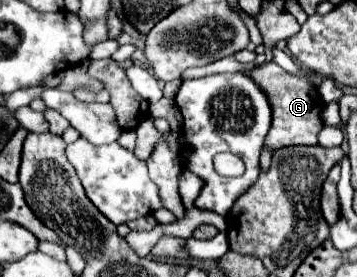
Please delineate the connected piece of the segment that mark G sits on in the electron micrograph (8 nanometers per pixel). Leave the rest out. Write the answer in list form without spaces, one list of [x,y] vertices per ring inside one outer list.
[[[265,63],[253,71],[247,71],[249,77],[253,77],[253,81],[269,95],[269,103],[273,107],[273,123],[271,129],[267,133],[267,143],[271,149],[281,149],[281,147],[289,147],[289,145],[317,145],[317,133],[321,129],[321,109],[323,109],[323,101],[319,97],[319,93],[305,83],[303,79],[297,79],[293,75],[289,75],[287,71],[283,71],[277,63]]]

